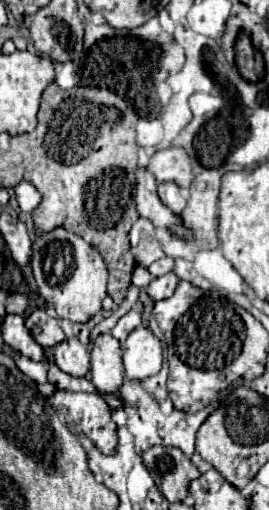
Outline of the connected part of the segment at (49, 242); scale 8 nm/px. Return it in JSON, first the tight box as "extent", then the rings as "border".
{"extent":[31,227,107,323],"border":[[[63,227],[41,233],[33,243],[31,267],[39,285],[39,295],[45,301],[53,303],[61,319],[87,323],[101,311],[101,301],[107,295],[107,265],[99,251],[83,241],[79,235],[69,233]]]}

